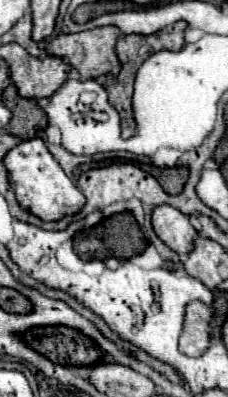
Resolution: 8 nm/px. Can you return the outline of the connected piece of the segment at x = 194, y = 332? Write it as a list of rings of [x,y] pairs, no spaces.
[[[188,302],[186,316],[184,316],[184,330],[182,330],[182,336],[180,336],[180,352],[182,354],[200,356],[208,348],[208,342],[210,342],[210,334],[208,334],[210,318],[212,318],[212,308],[210,306],[206,306],[202,302]]]

